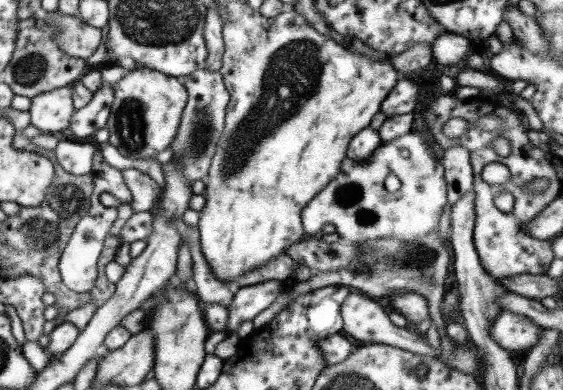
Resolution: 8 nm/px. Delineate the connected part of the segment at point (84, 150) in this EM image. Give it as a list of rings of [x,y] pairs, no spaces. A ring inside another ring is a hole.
[[[61,137],[54,152],[57,163],[68,174],[82,176],[92,173],[92,159],[96,148],[91,142],[89,144],[81,140],[70,141]]]

